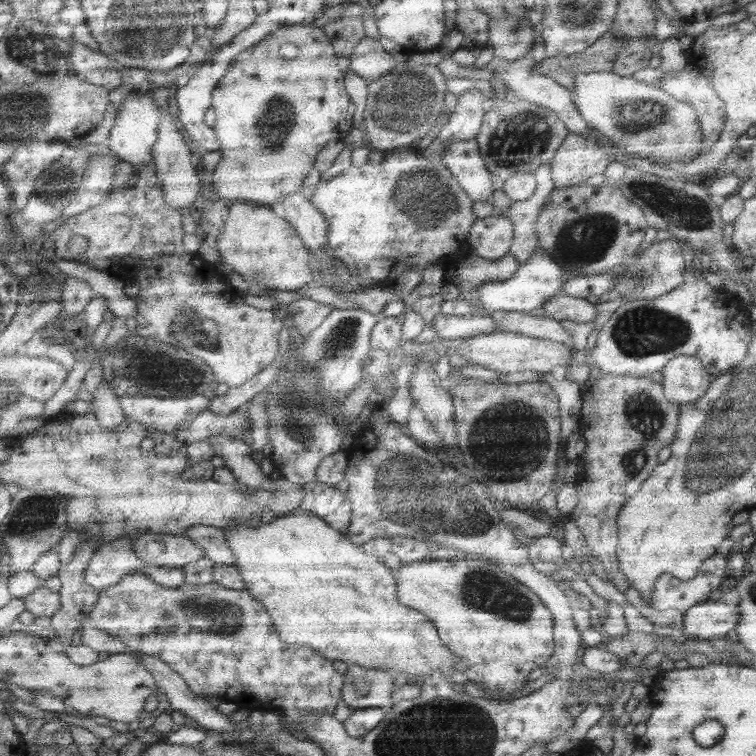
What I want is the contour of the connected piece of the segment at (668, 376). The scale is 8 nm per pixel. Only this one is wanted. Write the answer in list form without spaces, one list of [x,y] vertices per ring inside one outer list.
[[[684,354],[671,358],[661,370],[662,388],[666,399],[674,404],[688,404],[700,399],[710,387],[714,376],[704,370],[701,360]]]

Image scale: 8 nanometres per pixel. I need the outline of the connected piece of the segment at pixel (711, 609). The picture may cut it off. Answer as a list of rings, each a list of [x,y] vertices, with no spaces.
[[[708,600],[682,614],[683,633],[708,642],[714,637],[732,637],[738,621],[738,605],[722,600]]]

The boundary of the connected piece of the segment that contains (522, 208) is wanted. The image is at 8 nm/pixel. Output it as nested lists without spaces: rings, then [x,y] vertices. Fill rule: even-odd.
[[[550,165],[536,170],[537,188],[534,194],[523,201],[512,201],[506,215],[513,224],[513,240],[508,255],[517,260],[519,266],[526,264],[526,261],[538,248],[538,240],[534,234],[534,223],[540,214],[543,204],[547,202],[550,193],[556,188],[552,181]]]

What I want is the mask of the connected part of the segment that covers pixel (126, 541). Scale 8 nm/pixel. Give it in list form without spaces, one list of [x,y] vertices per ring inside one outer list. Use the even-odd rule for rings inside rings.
[[[129,536],[96,551],[85,572],[86,581],[97,590],[104,591],[122,583],[130,574],[136,574],[146,566]]]

